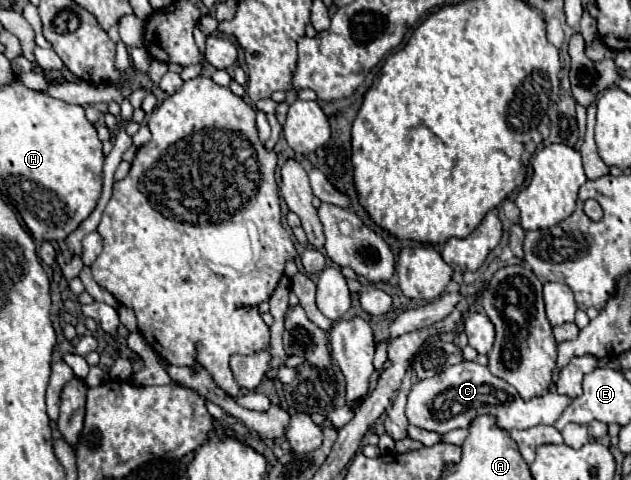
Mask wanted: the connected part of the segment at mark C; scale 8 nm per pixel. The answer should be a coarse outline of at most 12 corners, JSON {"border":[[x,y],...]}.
{"border":[[460,362],[412,386],[406,418],[446,434],[554,424],[570,398],[522,400],[488,366]]}

